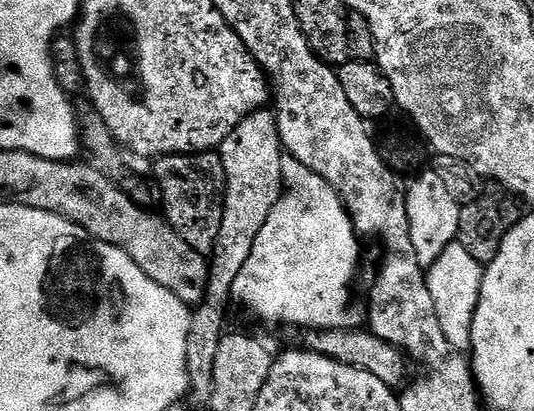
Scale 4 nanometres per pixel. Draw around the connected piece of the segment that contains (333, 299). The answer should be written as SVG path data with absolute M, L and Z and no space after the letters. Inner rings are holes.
M290 156L284 157L283 189L284 192L279 197L279 202L273 208L273 212L269 212L269 220L265 220L265 228L261 228L261 232L257 232L257 240L253 244L253 252L249 252L249 260L245 260L245 268L241 268L241 272L237 276L234 297L245 309L252 310L263 322L276 322L279 326L300 326L300 331L303 332L309 330L352 329L356 322L355 314L351 311L351 281L355 278L355 261L359 258L360 242L355 232L355 225L352 224L351 217L347 214L339 194L333 192L331 185L325 180L321 180L321 176L317 176L317 172L305 168L305 164L301 164L301 160Z

